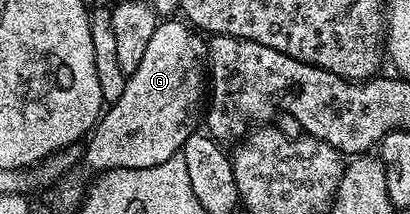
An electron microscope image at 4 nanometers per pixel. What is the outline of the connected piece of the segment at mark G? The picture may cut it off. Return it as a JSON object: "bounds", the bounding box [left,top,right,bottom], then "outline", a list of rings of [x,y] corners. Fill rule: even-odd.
{"bounds":[83,18,208,173],"outline":[[[174,18],[161,21],[148,40],[140,65],[136,72],[126,79],[124,93],[101,115],[83,149],[83,163],[94,170],[105,173],[116,168],[150,168],[175,157],[187,142],[188,136],[197,129],[200,106],[204,98],[204,84],[207,85],[206,61],[208,44],[193,27]]]}

